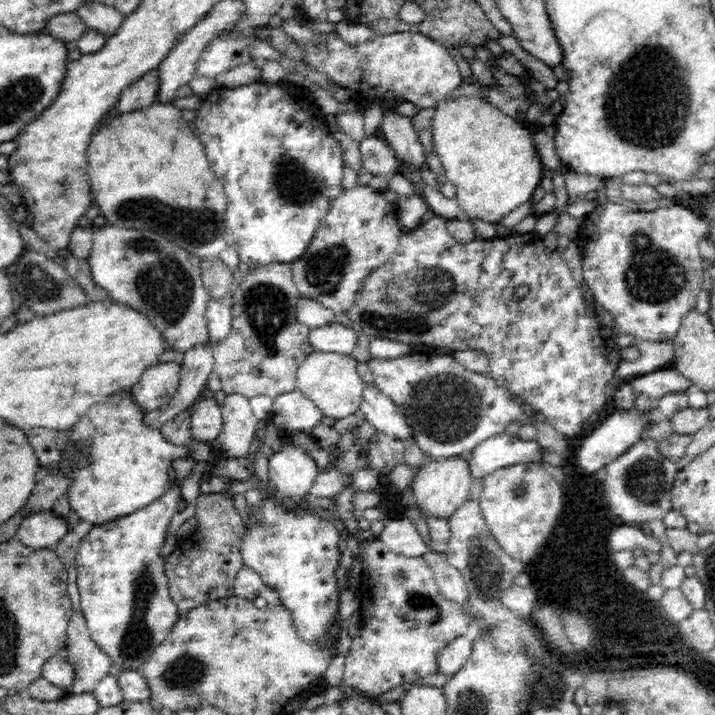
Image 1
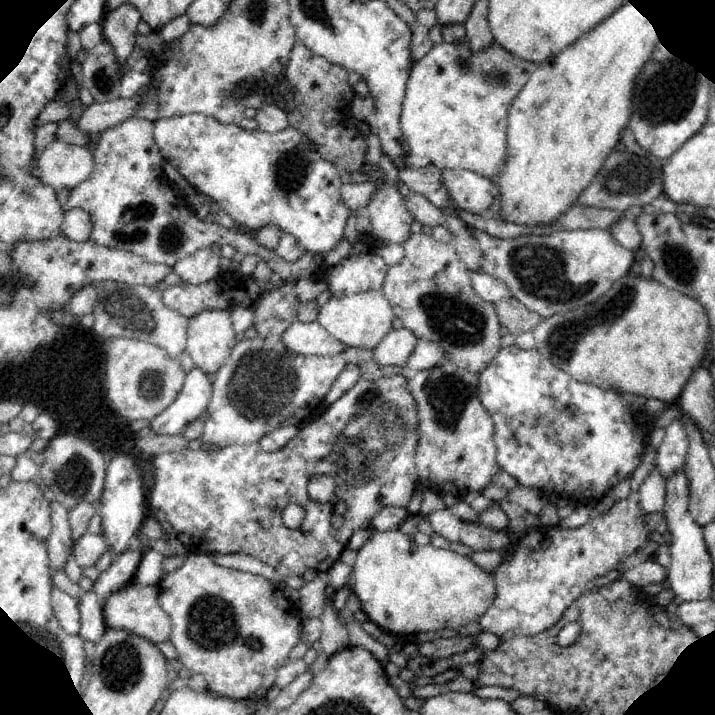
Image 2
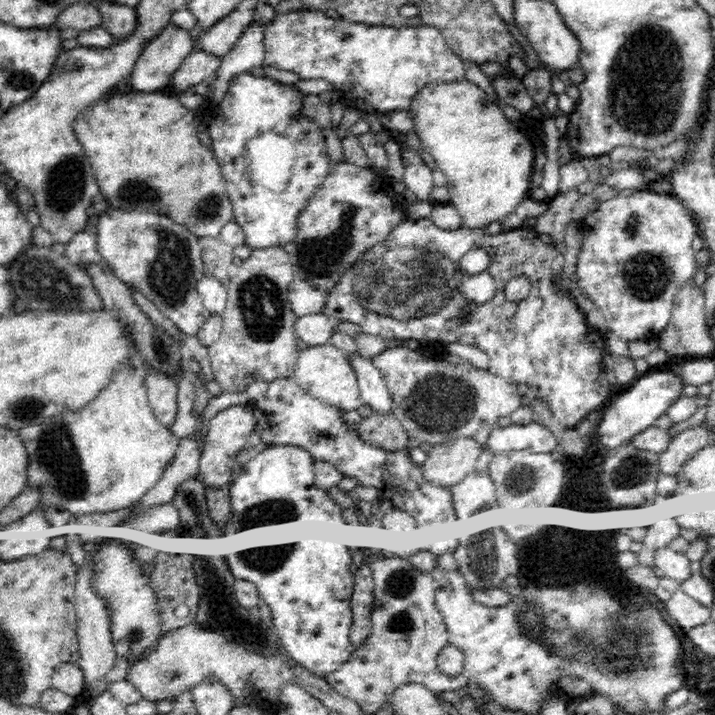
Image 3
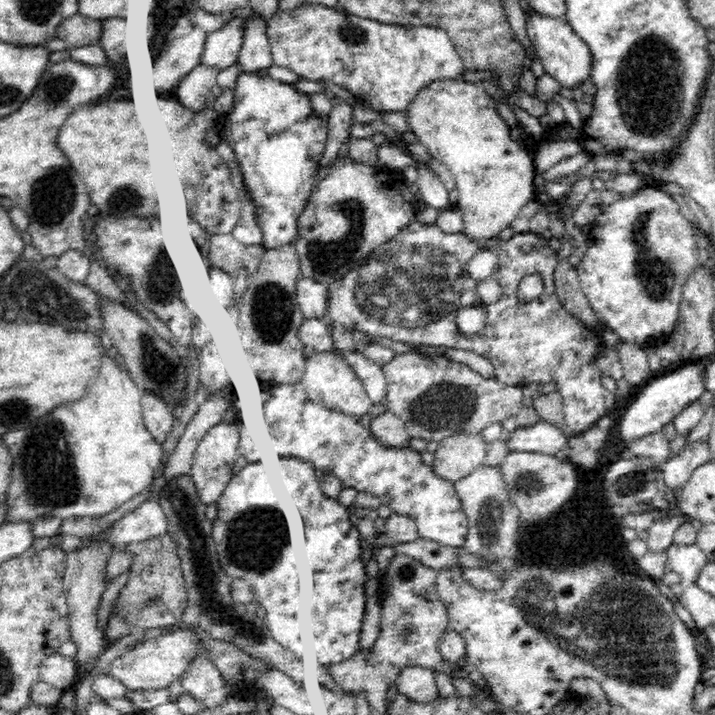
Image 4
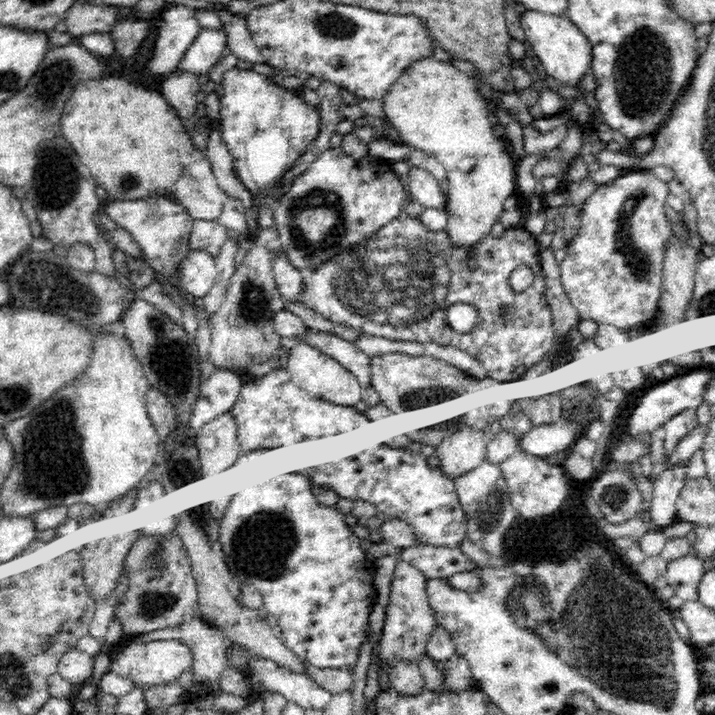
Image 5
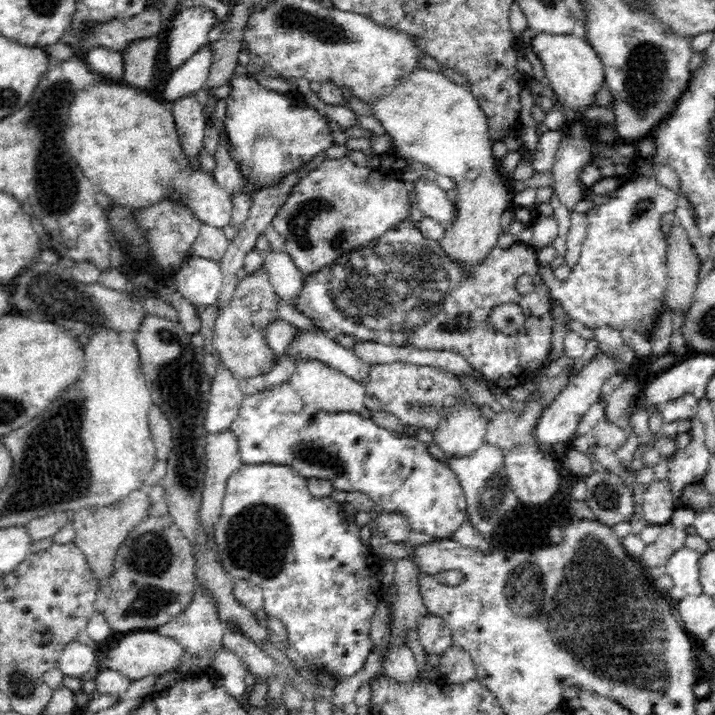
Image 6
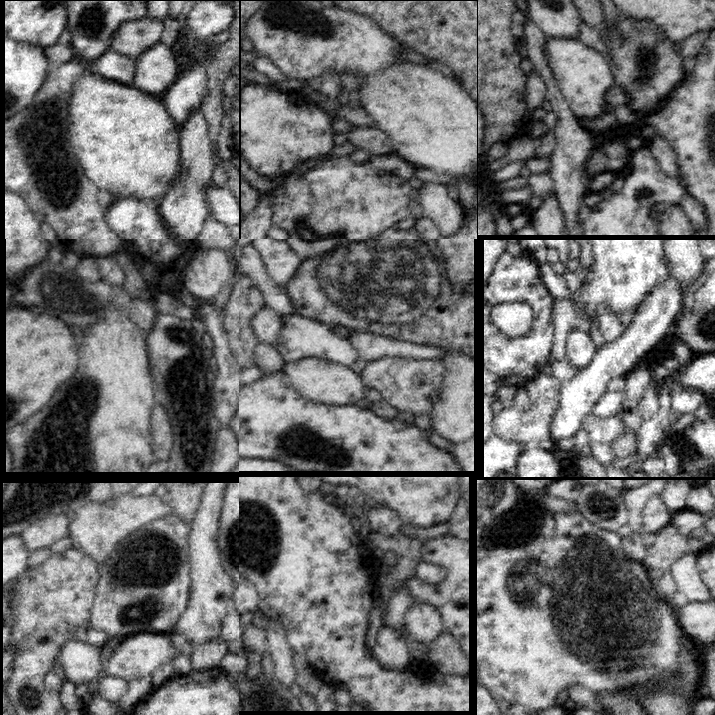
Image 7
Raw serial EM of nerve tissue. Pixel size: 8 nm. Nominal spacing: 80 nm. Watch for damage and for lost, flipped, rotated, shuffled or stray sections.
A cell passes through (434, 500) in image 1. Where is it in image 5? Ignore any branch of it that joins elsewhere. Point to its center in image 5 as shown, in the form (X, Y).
(465, 449)

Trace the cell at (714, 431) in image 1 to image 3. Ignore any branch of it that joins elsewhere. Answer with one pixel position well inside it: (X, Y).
(684, 446)

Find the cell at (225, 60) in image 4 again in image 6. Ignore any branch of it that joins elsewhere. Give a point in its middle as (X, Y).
(191, 78)

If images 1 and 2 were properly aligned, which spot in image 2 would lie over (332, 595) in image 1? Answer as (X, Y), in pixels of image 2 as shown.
(204, 175)

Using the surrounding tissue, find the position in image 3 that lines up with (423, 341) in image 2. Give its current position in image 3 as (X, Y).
(300, 314)

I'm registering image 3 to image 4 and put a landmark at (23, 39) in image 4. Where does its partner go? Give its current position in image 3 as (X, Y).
(32, 25)

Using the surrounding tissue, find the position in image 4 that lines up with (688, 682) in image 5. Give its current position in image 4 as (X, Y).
(693, 669)

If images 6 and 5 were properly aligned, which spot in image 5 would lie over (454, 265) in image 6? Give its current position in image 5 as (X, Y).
(452, 259)

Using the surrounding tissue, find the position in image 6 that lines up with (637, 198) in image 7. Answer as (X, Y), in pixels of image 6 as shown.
(636, 202)

